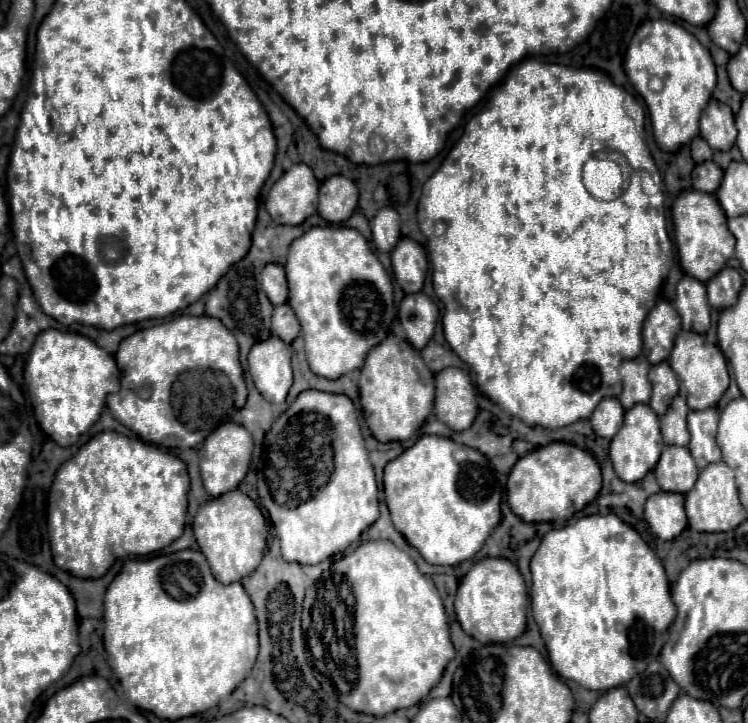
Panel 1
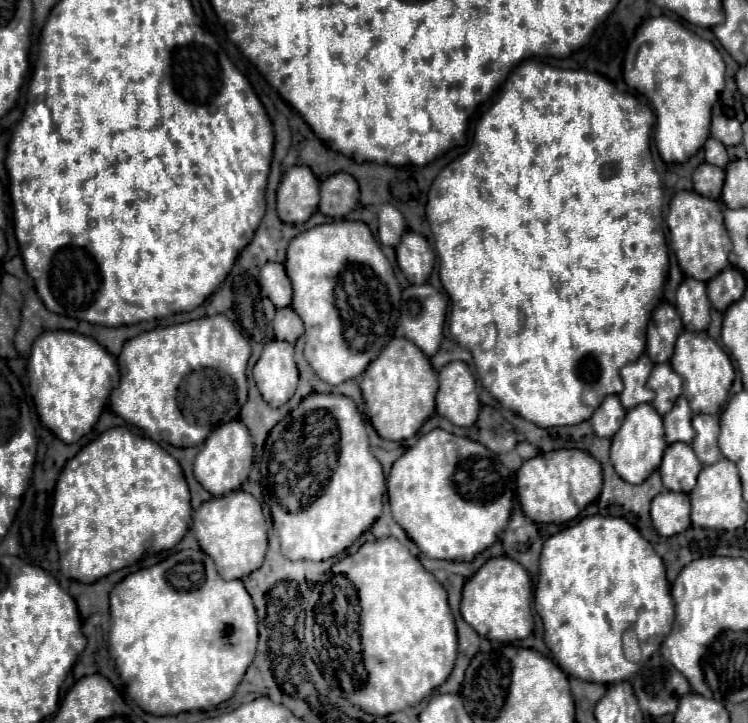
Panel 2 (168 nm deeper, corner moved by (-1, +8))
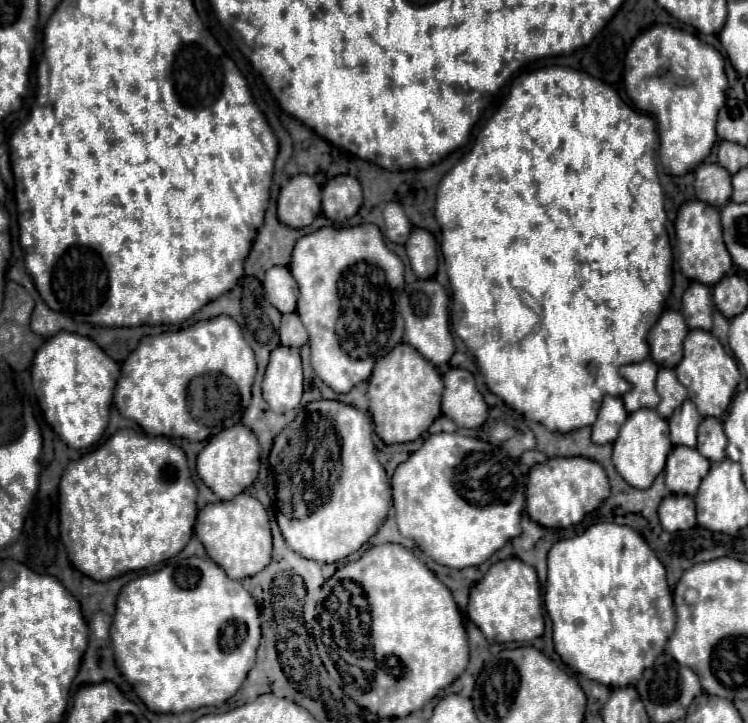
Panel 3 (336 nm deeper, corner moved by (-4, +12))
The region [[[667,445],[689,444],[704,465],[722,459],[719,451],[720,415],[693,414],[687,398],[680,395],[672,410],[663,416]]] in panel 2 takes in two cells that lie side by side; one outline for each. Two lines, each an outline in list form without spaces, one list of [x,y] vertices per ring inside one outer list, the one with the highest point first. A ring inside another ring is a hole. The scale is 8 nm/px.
[[[680,395],[672,410],[663,416],[667,445],[683,443],[691,445],[695,430],[692,428],[693,412],[687,398]]]
[[[694,414],[692,428],[695,437],[691,442],[691,449],[704,465],[715,464],[722,459],[719,451],[720,415]]]

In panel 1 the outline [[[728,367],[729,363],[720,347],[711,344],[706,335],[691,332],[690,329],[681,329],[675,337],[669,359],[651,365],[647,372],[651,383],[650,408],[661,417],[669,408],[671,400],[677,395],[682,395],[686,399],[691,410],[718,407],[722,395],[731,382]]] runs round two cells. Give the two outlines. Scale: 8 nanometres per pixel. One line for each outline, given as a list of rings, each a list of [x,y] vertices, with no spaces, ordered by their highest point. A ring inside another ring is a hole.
[[[681,329],[675,337],[668,361],[679,380],[679,395],[686,399],[691,410],[718,407],[731,378],[728,372],[729,363],[717,344],[711,344],[706,335]]]
[[[668,360],[651,365],[647,375],[651,383],[650,408],[661,417],[669,408],[671,400],[679,395],[679,380]]]

